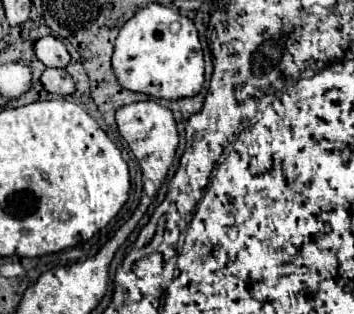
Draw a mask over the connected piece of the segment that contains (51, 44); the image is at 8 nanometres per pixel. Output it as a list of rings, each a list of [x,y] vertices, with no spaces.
[[[45,36],[45,38],[37,40],[35,54],[45,66],[53,66],[53,68],[67,68],[67,64],[71,62],[71,56],[69,56],[65,44],[53,36]]]

